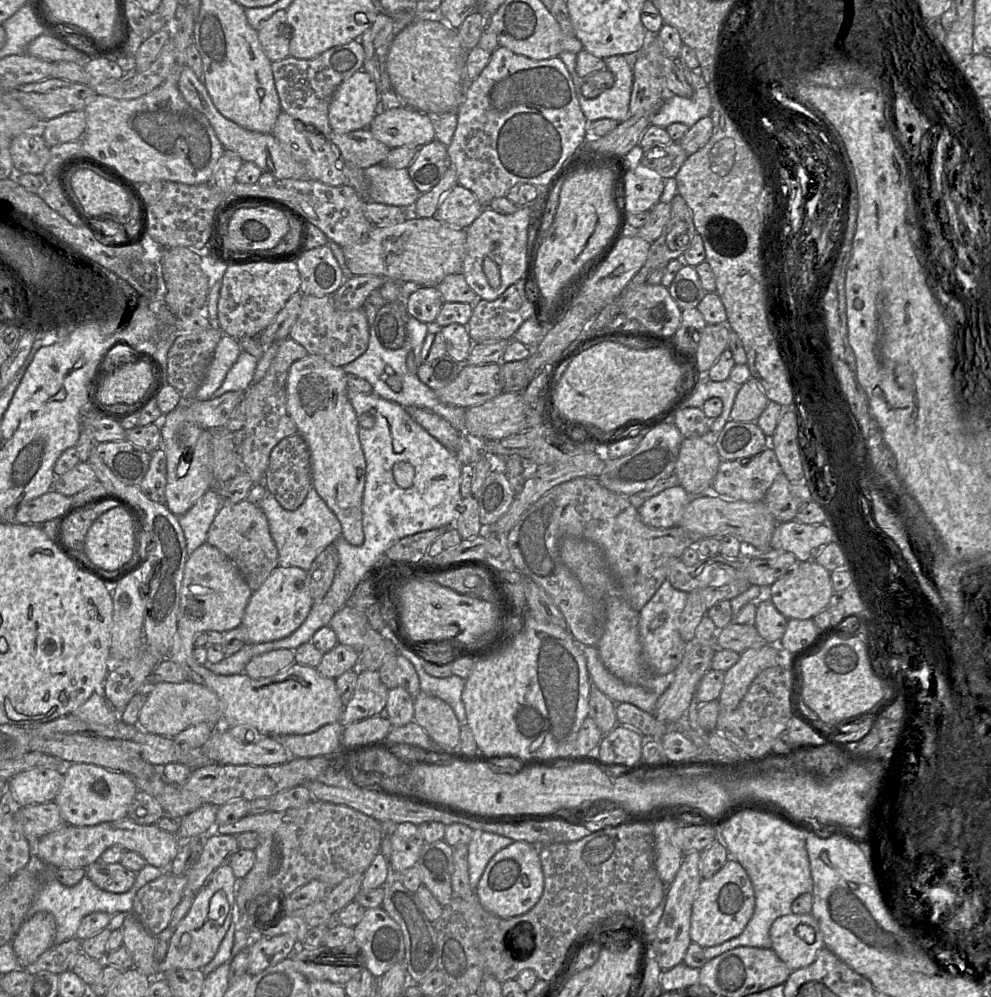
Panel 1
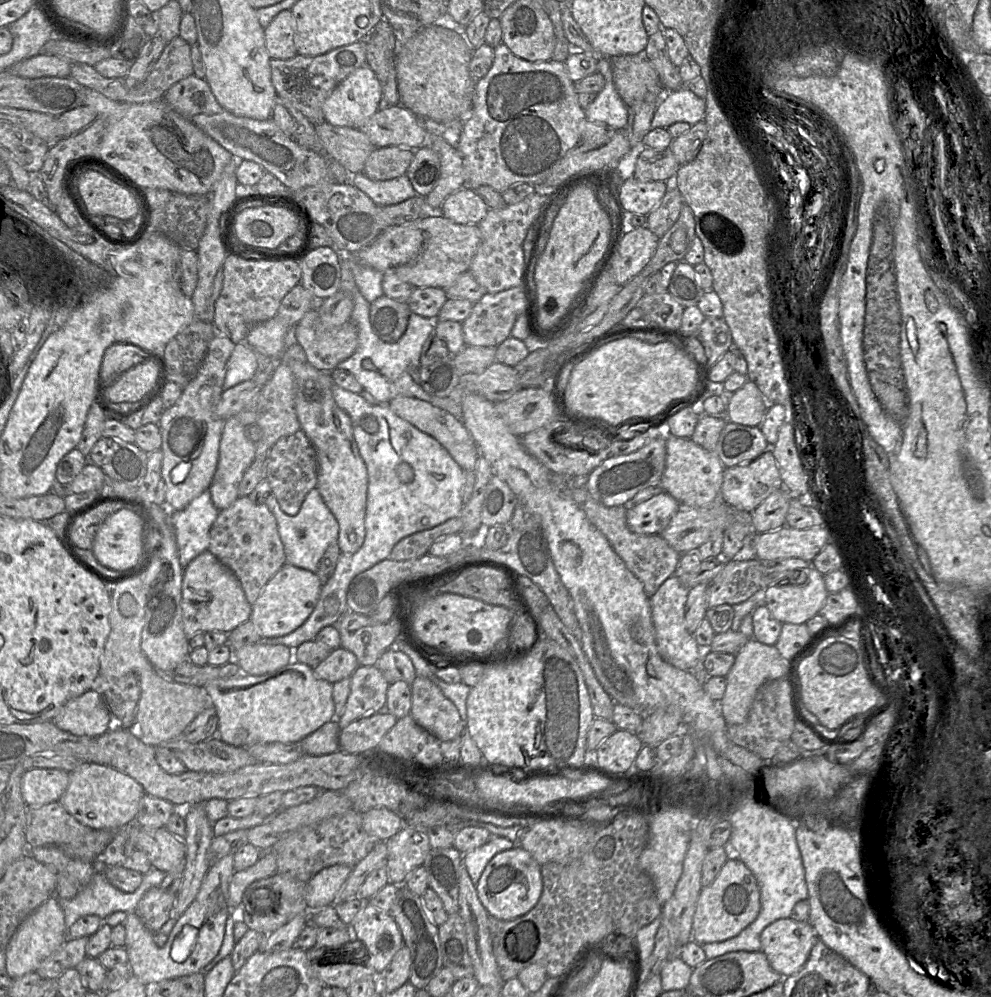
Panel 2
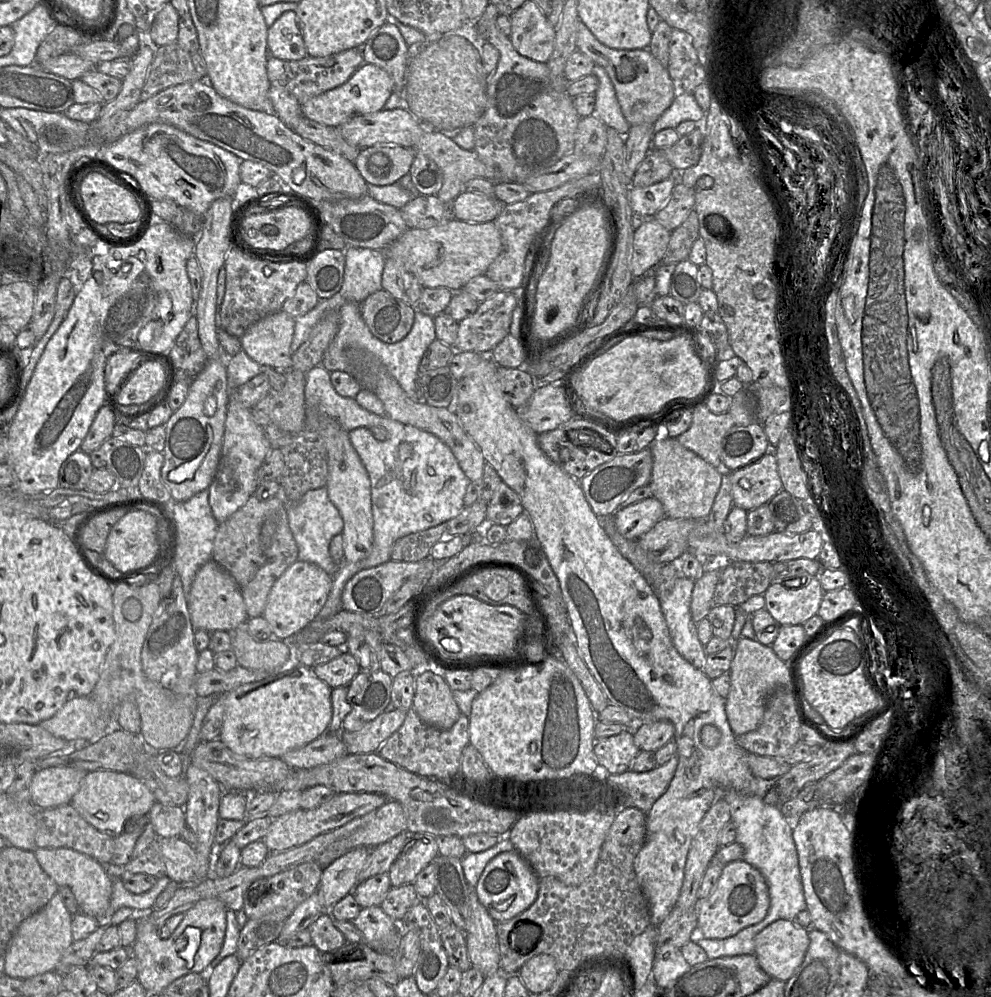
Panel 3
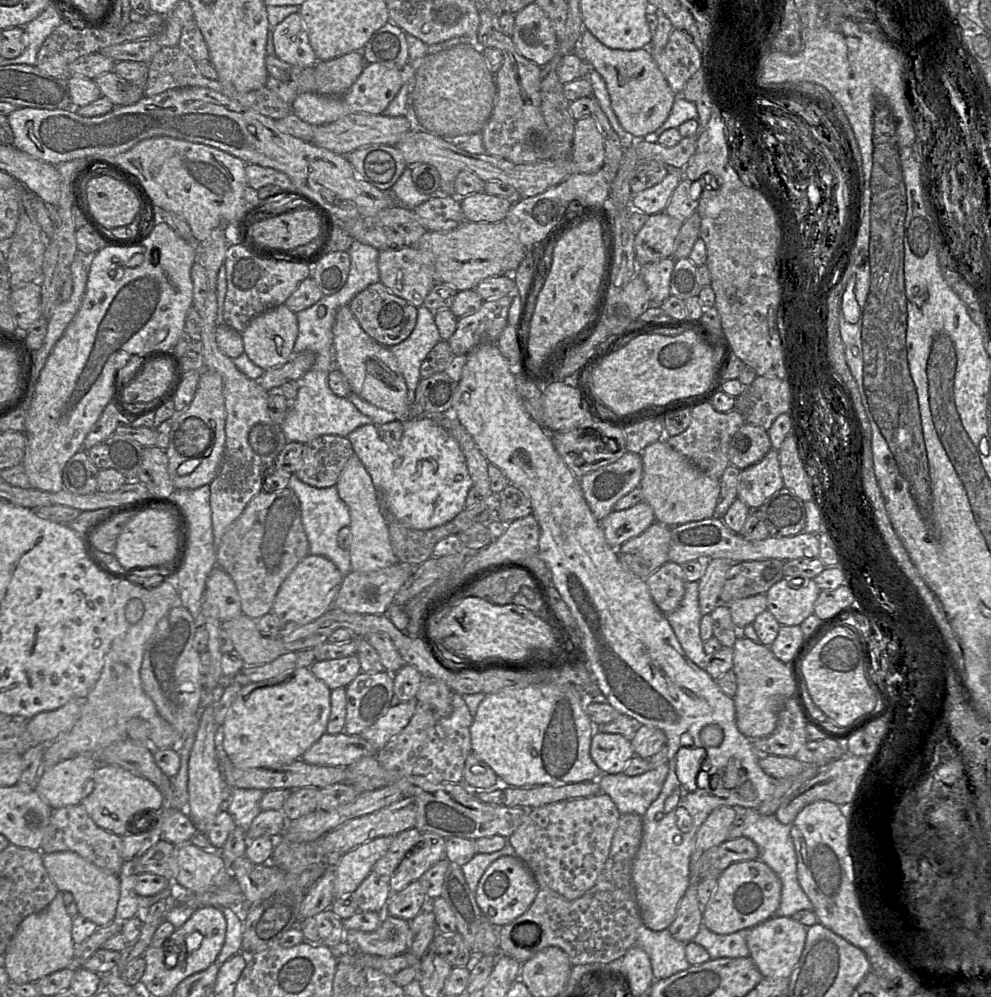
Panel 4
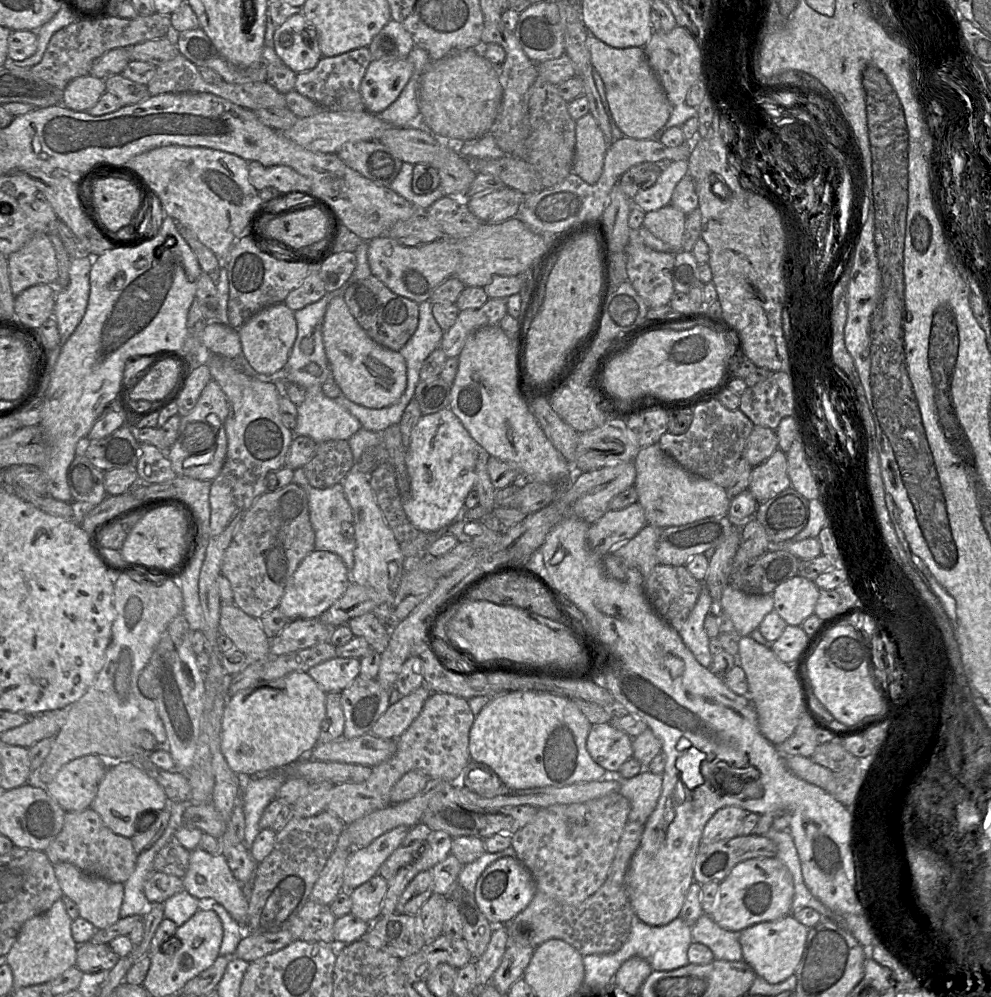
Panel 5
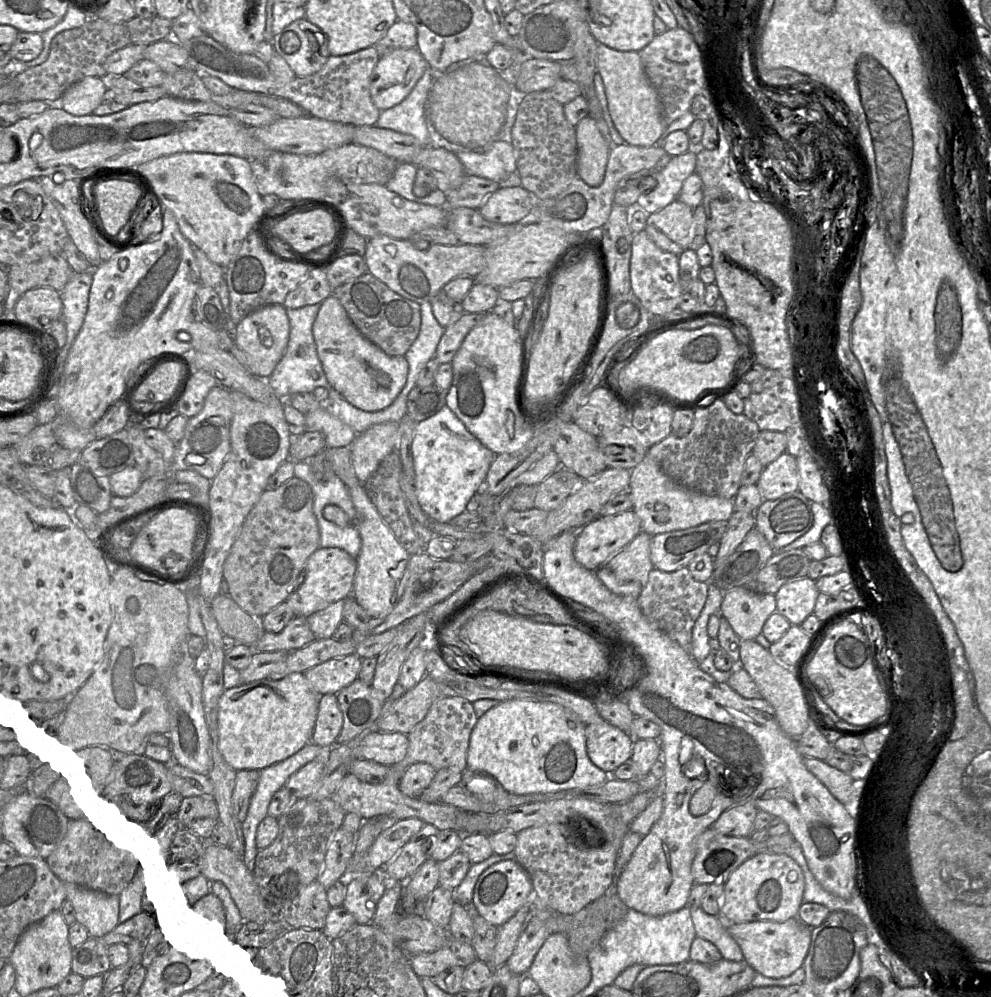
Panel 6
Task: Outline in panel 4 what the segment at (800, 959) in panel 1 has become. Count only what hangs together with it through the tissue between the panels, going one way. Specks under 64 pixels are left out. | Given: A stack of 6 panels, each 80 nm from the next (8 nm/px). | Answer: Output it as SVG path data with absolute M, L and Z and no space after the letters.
M773 916L752 927L747 936L749 957L766 978L790 978L803 952L807 929L792 917Z

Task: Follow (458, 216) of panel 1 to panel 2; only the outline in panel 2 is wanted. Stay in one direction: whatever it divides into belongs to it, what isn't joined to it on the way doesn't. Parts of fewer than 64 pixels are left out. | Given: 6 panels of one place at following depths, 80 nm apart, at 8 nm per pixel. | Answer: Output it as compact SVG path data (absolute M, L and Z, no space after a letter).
M464 186L449 195L440 213L458 224L478 224L487 215L489 207L474 189Z

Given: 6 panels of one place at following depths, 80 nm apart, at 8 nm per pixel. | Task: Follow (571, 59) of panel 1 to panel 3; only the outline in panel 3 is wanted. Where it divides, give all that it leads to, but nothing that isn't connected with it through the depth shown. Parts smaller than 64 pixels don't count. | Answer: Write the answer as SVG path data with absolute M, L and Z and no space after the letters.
M595 64L592 74L595 75L599 81L598 89L594 94L595 109L593 114L607 127L614 128L624 137L628 134L631 126L622 113L614 86L607 72L603 67Z

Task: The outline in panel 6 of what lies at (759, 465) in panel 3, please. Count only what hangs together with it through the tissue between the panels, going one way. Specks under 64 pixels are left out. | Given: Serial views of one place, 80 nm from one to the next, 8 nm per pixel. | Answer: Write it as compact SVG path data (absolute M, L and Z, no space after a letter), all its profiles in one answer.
M784 452L764 467L756 485L763 500L776 500L787 493L798 491L799 482L796 457Z

